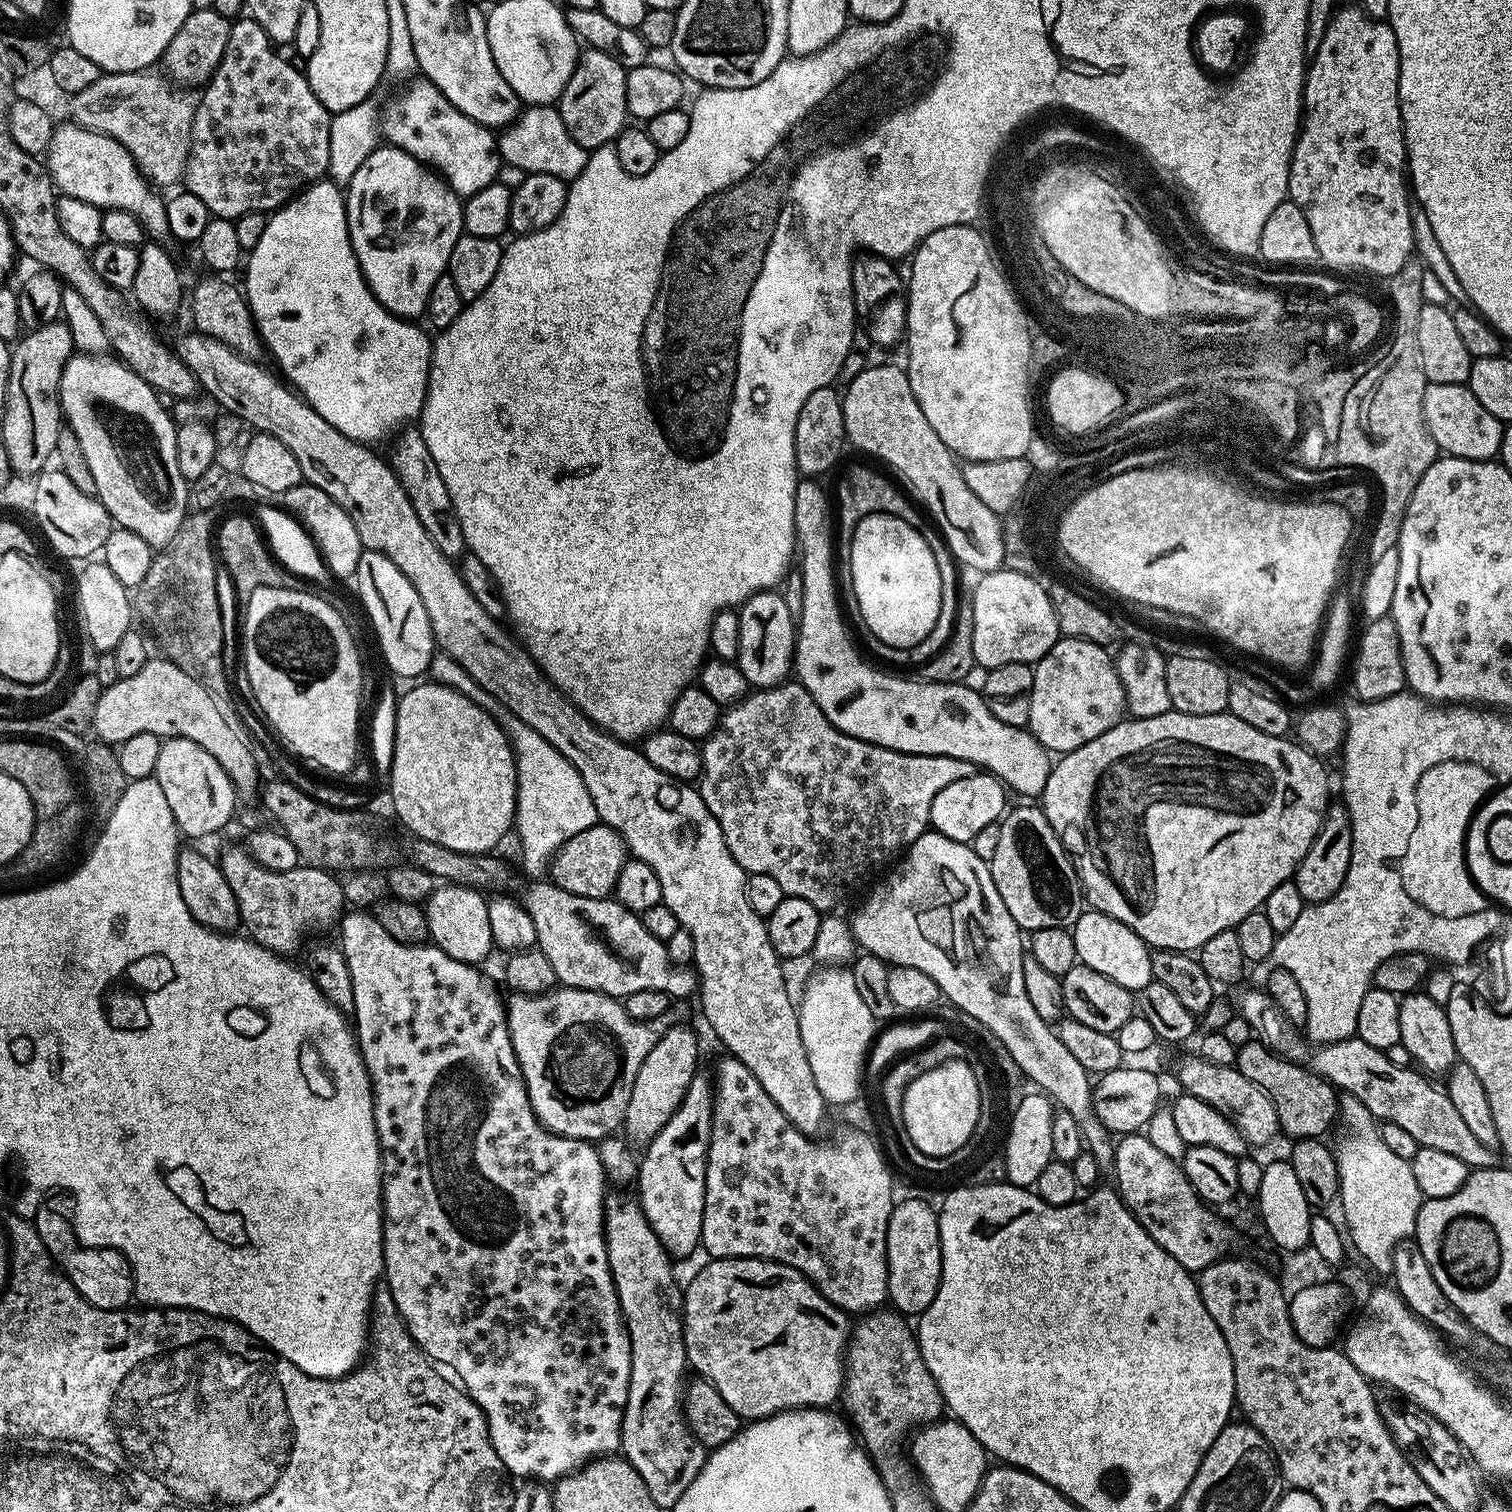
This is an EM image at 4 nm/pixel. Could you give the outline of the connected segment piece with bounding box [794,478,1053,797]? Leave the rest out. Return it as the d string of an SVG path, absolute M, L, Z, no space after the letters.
M800 478L797 479L794 490L794 526L796 543L799 545L798 569L803 583L802 618L796 626L795 679L811 694L814 702L818 702L822 714L826 714L828 721L839 732L895 752L909 752L912 756L962 758L975 764L977 769L995 776L1011 791L1013 788L1024 796L1039 797L1046 786L1046 778L1052 773L1053 761L1048 749L1040 745L1038 738L1028 728L1006 726L1006 722L994 718L983 695L970 690L964 683L928 684L919 678L903 680L900 676L887 676L886 673L871 668L856 653L855 646L848 641L848 628L844 625L840 600L836 597L836 576L832 573L834 504L829 493L828 496L824 493L820 483L816 478Z

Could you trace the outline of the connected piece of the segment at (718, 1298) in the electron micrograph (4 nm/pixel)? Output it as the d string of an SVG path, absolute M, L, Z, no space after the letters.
M726 1256L712 1258L709 1264L689 1282L684 1294L684 1345L691 1371L697 1377L708 1380L722 1394L726 1406L739 1414L741 1421L765 1420L779 1412L791 1412L793 1408L828 1408L841 1399L844 1390L844 1361L850 1335L849 1313L836 1307L816 1289L811 1280L807 1280L798 1270L776 1260L756 1260L753 1256Z

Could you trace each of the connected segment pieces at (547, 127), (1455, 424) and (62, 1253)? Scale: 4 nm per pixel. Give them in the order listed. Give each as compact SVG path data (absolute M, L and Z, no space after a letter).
M529 105L516 122L499 135L497 148L503 163L518 166L526 174L554 174L565 182L571 182L580 176L590 155L566 129L559 109L553 105Z
M1429 384L1424 392L1424 417L1441 453L1471 460L1490 460L1500 451L1505 425L1474 398L1467 384Z
M53 1191L37 1203L32 1221L36 1233L46 1246L49 1256L55 1258L57 1265L78 1290L80 1296L86 1298L96 1309L110 1310L111 1312L123 1311L135 1295L135 1280L132 1276L132 1265L125 1258L124 1253L113 1248L85 1248L80 1246L76 1238L75 1227L69 1215L63 1213L64 1207L68 1210L75 1207L71 1193Z

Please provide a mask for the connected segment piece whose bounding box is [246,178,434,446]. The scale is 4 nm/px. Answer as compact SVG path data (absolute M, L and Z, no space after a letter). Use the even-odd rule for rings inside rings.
M321 178L316 183L297 192L287 204L283 204L281 208L277 208L275 212L271 213L268 216L266 230L262 230L262 238L258 238L258 246L254 246L247 253L246 268L247 264L248 288L246 287L246 295L248 305L252 311L252 317L256 320L256 328L260 332L261 340L264 341L265 349L270 356L272 352L273 358L280 363L279 371L287 383L308 401L315 412L322 414L322 418L326 418L326 422L330 422L330 426L334 426L342 434L346 434L346 438L357 439L362 444L372 446L375 445L375 440L386 439L392 431L395 433L401 426L407 425L419 417L424 408L424 399L428 397L428 379L432 374L433 337L431 335L428 337L416 325L419 323L402 316L395 316L372 292L372 287L368 284L368 279L364 277L364 271L360 268L356 251L352 249L352 235L348 233L348 206L345 193L339 183L328 178Z

